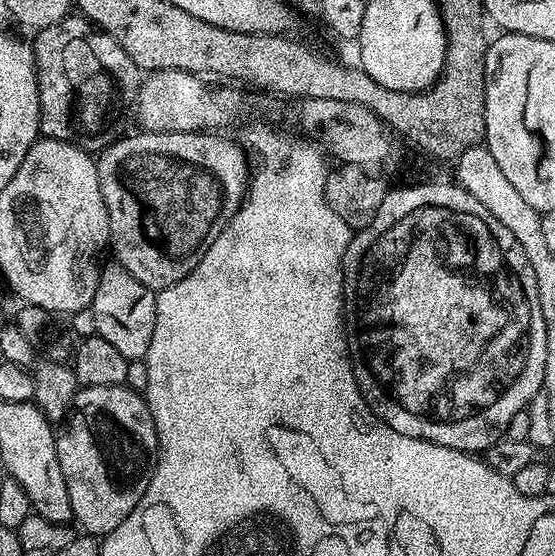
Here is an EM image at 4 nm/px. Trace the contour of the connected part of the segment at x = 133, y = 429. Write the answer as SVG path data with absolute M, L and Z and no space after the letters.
M126 384L80 388L67 420L58 430L55 446L57 459L61 463L61 475L65 475L65 487L69 487L73 518L79 521L78 528L87 535L106 535L125 523L133 507L137 507L141 495L145 495L155 470L155 461L159 458L159 440L146 396Z

